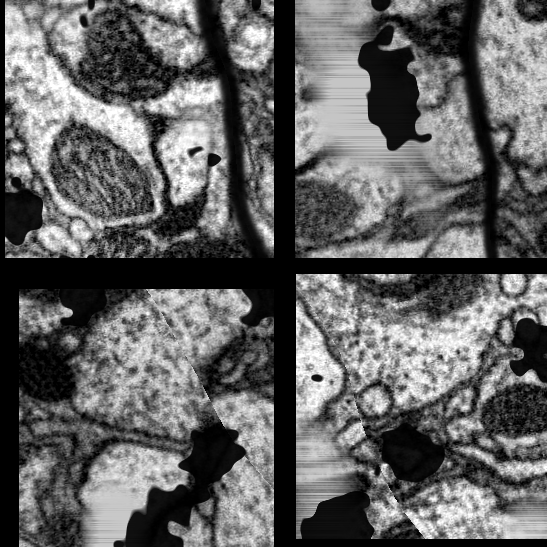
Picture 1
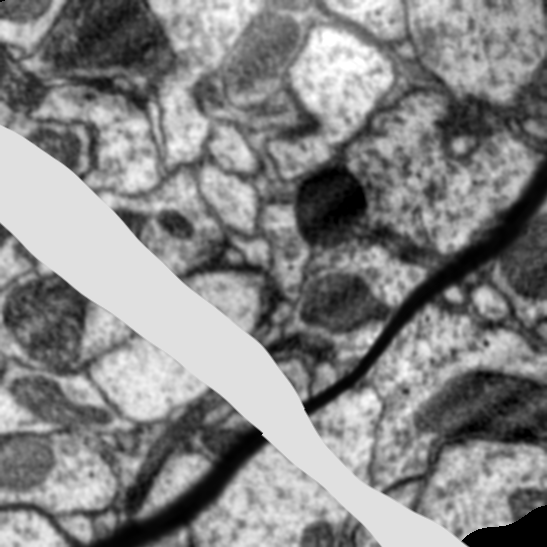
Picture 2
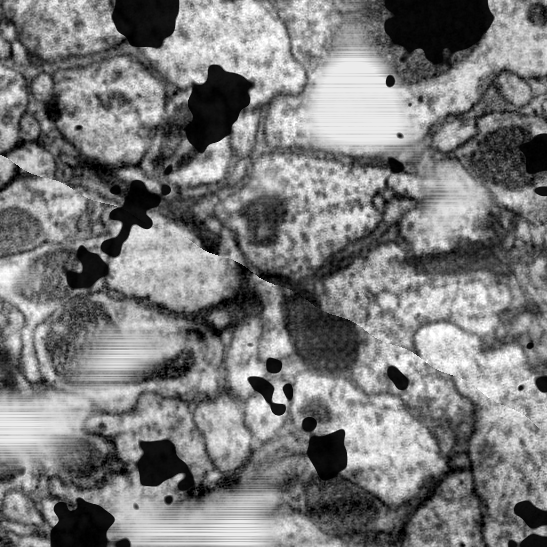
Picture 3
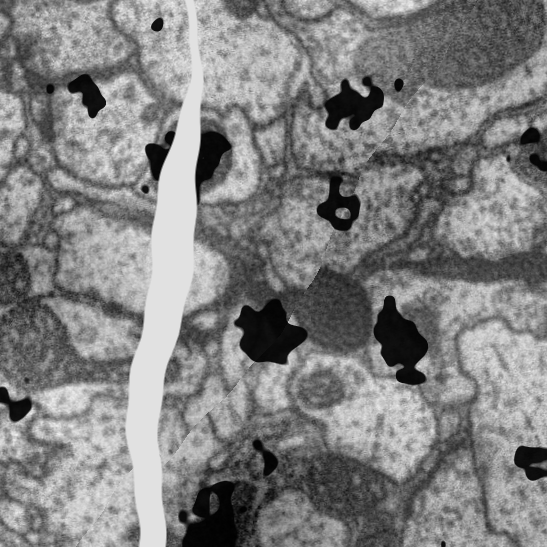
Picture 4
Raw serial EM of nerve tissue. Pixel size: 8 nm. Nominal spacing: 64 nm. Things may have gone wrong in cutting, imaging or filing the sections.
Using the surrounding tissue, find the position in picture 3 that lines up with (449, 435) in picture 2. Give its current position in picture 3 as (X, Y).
(358, 16)

